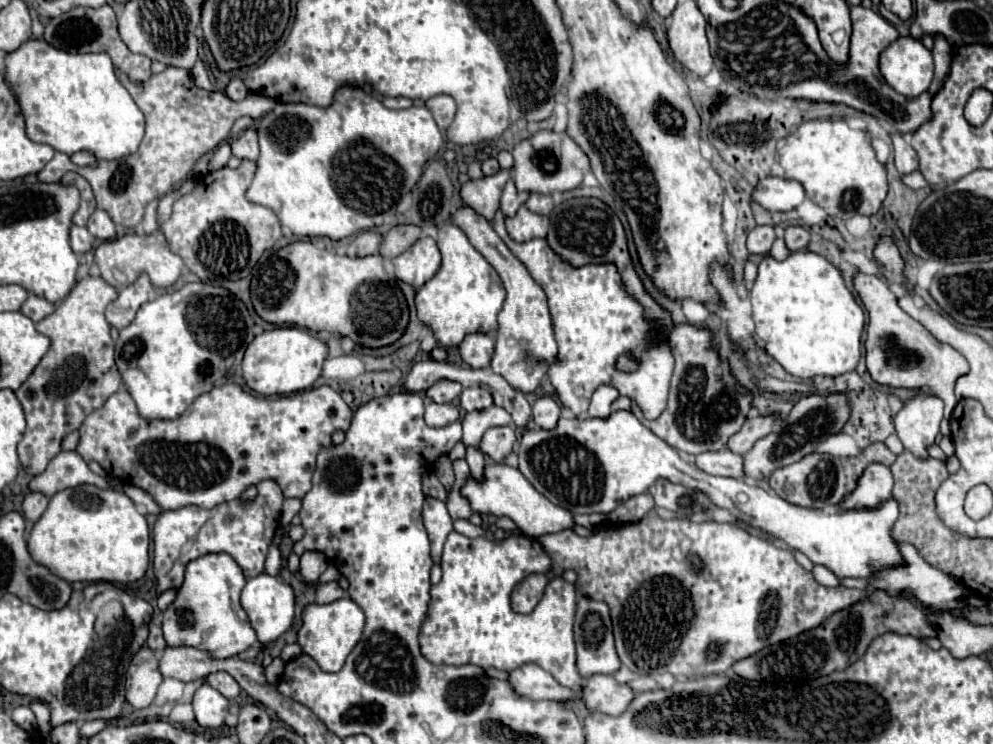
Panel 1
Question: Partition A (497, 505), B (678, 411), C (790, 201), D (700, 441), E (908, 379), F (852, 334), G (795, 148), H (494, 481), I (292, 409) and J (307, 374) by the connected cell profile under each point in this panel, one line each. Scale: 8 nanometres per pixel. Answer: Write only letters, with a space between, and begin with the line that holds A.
A H
B D
C
E
F
G
I
J

